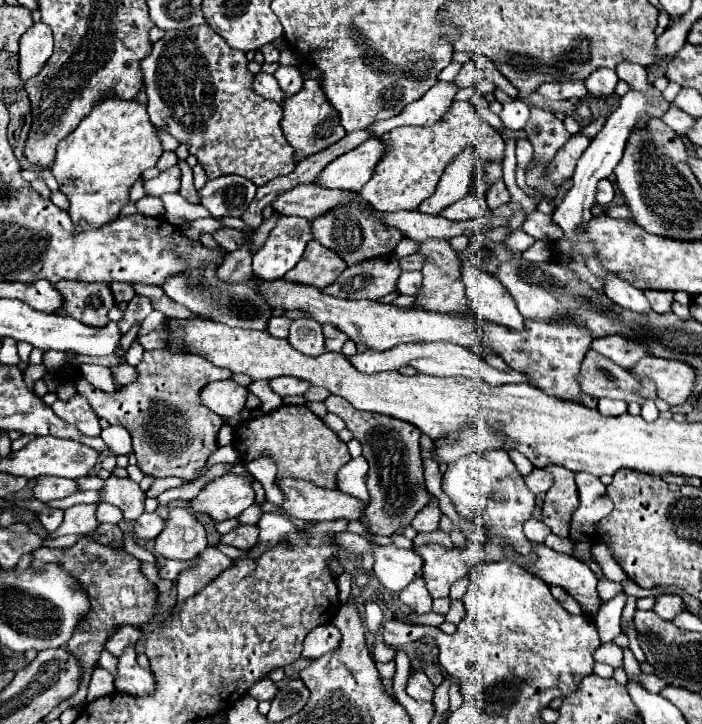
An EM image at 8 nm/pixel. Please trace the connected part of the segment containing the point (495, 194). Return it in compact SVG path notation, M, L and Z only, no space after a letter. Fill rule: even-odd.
M498 178L498 180L488 188L486 200L488 200L488 206L490 206L490 208L496 208L496 204L500 204L500 202L508 202L508 200L510 200L510 194L508 194L506 184L504 184L502 178Z

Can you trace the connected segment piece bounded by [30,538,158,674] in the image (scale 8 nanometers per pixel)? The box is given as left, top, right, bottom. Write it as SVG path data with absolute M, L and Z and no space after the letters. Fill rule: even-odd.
M80 538L70 548L38 548L32 552L30 566L34 570L40 570L44 564L62 564L62 568L78 582L78 586L88 594L90 598L90 612L80 622L80 628L72 634L72 640L68 640L66 648L84 664L84 672L92 672L96 668L98 656L104 650L104 642L124 624L142 628L148 624L156 612L156 598L158 592L154 584L142 574L140 566L142 562L134 556L130 556L126 550L118 550L106 544L100 544L92 538Z

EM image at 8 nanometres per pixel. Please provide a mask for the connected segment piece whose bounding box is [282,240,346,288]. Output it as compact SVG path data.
M312 240L312 244L308 244L308 248L304 250L304 256L300 258L300 264L296 264L296 268L292 268L292 272L288 272L288 276L284 276L282 280L326 288L344 270L346 270L346 264L336 252Z

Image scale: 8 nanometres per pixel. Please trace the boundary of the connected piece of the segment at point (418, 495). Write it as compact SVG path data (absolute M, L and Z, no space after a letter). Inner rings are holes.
M330 396L328 400L324 400L324 404L328 412L340 416L346 422L348 430L362 444L362 456L370 464L366 480L370 492L370 506L366 508L370 530L378 536L389 537L400 528L410 526L414 516L430 502L430 494L424 486L422 476L418 428L386 414L360 412L340 396Z

